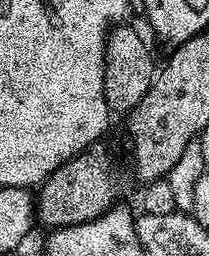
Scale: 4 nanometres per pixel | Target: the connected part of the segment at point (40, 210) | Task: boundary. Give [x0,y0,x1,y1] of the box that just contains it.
[35,144,117,228]

